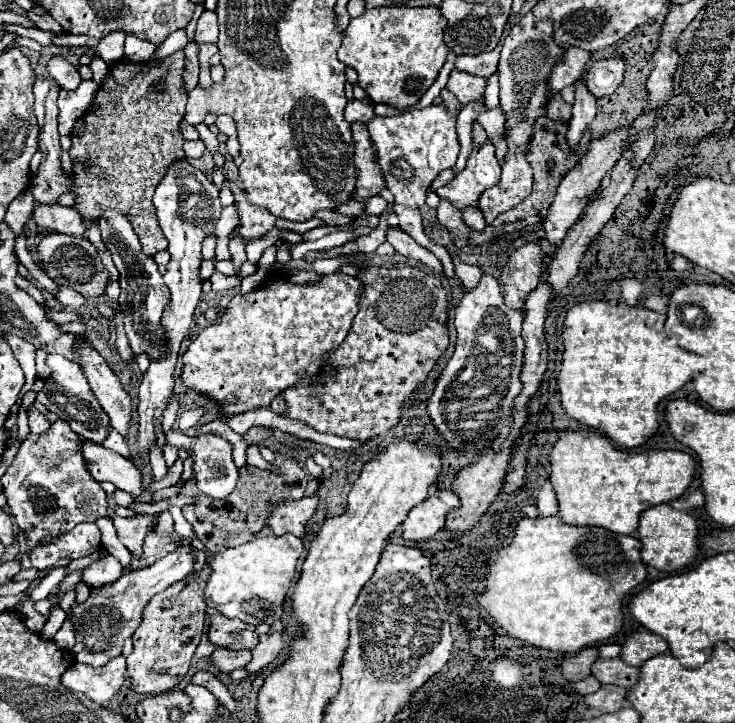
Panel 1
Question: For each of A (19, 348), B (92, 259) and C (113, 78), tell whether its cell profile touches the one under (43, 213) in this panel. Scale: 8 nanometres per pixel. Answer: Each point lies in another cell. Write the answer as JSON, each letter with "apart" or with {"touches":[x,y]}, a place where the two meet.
{"A":"apart","B":{"touches":[64,233]},"C":{"touches":[80,214]}}

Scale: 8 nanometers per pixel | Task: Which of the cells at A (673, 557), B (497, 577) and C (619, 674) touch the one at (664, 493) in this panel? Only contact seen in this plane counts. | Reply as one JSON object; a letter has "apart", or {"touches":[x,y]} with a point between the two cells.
{"A":{"touches":[645,510]},"B":{"touches":[593,525]},"C":"apart"}

